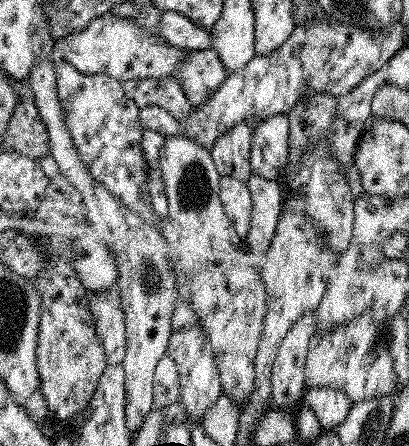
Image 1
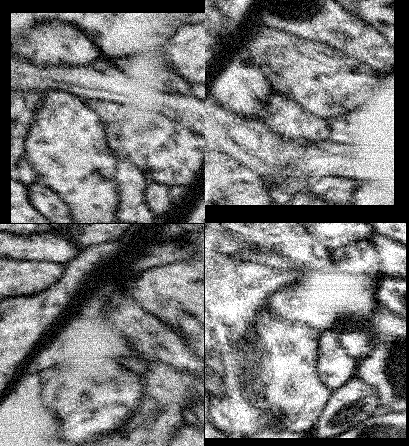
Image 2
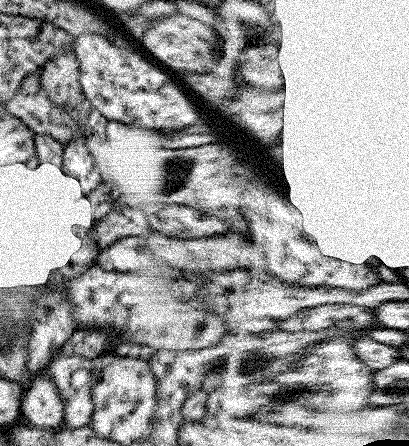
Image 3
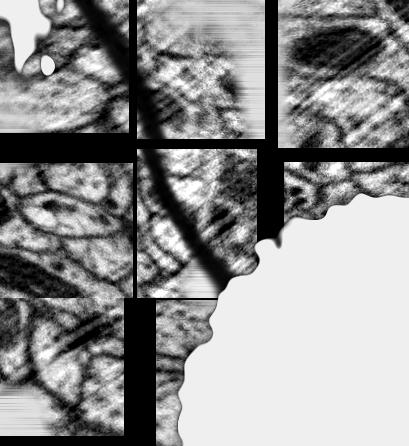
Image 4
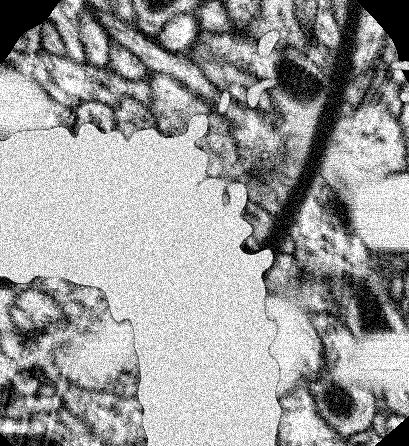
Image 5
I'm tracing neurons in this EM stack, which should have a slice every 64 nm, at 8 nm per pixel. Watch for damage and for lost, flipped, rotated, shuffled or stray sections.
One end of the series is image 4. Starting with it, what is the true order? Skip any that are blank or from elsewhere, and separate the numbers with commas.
4, 5, 3, 1, 2

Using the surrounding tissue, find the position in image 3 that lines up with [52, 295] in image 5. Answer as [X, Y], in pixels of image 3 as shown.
[264, 82]

